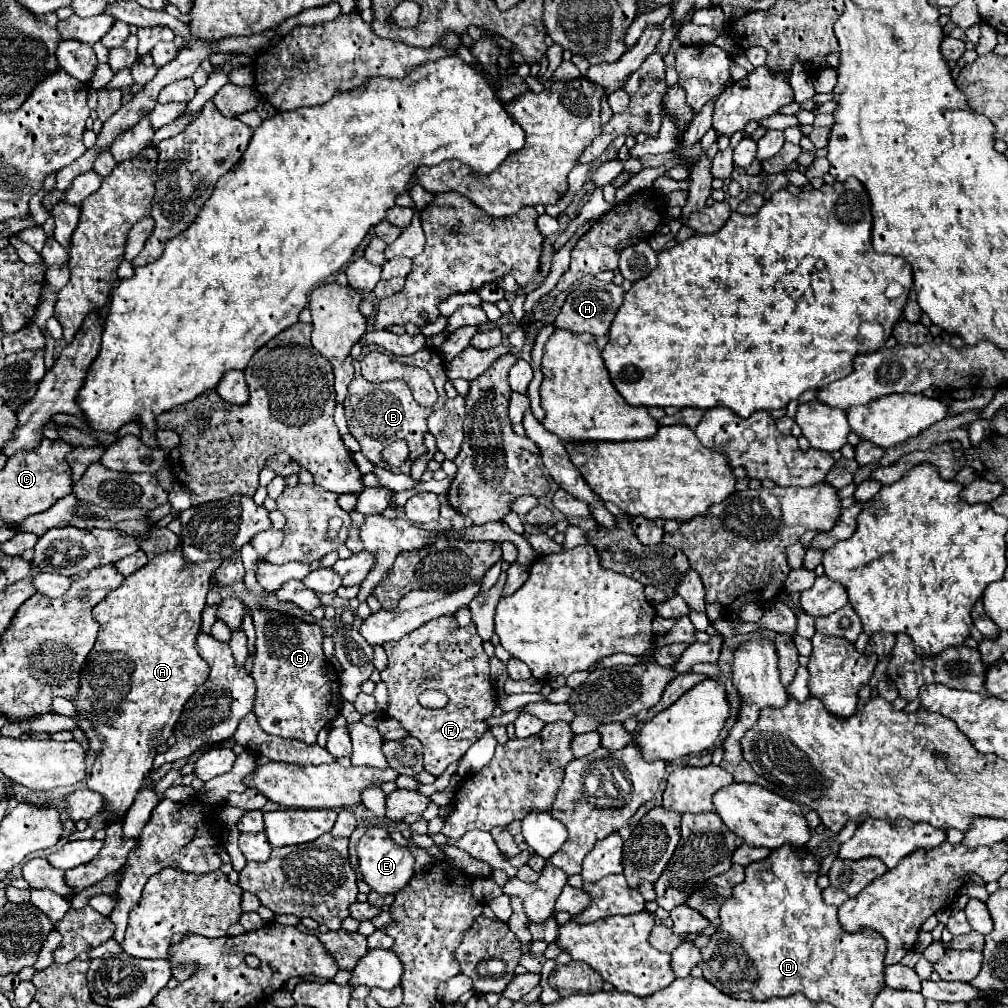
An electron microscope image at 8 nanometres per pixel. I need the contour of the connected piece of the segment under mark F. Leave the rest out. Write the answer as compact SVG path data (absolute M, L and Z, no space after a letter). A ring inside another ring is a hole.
M441 616L419 626L399 642L387 642L383 648L389 656L389 666L381 672L389 690L387 716L399 720L423 744L425 770L441 776L449 764L461 760L469 746L489 730L485 720L493 714L497 702L497 690L489 674L489 656L483 650L475 624L459 626L455 616ZM429 688L449 696L447 708L429 710L419 704L419 694Z

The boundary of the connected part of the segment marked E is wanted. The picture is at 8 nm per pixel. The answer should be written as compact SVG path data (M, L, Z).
M379 826L367 828L367 832L361 836L357 844L357 856L359 856L359 870L363 874L363 882L377 894L383 896L397 894L403 886L407 886L407 882L413 876L413 864L415 864L413 854L407 848L395 844L385 828Z

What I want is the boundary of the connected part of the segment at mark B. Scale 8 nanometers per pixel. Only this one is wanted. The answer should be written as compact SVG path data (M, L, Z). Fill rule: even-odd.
M359 360L355 364L355 378L349 384L349 394L345 400L345 416L347 416L347 428L361 444L361 452L367 456L373 464L385 464L383 462L383 448L389 442L405 440L409 446L409 462L413 462L417 456L425 454L427 448L423 444L423 438L427 434L427 418L433 412L431 408L423 408L415 402L411 396L411 390L407 382L403 380L387 380L387 382L367 382L361 378L359 372Z

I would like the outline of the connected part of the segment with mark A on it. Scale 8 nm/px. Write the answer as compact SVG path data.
M172 520L167 528L179 537L178 547L173 552L155 556L141 570L127 576L117 590L107 594L107 598L93 608L93 618L101 624L101 628L81 672L79 700L73 702L77 708L75 720L87 734L91 750L97 750L97 762L91 768L87 788L105 798L103 810L111 812L107 822L119 822L131 808L143 778L153 768L157 746L165 744L173 736L173 728L185 702L195 694L209 674L207 662L195 650L195 638L199 634L201 612L211 586L211 574L219 562L187 562L182 552L180 520Z

